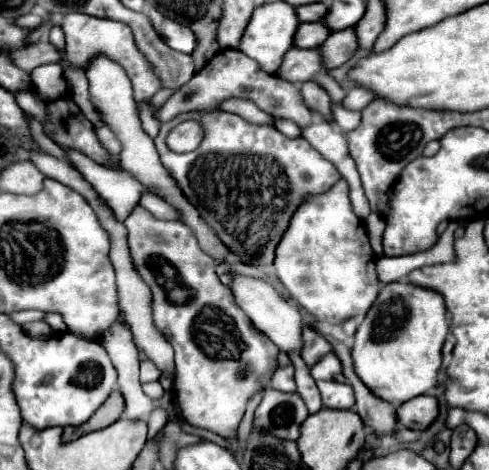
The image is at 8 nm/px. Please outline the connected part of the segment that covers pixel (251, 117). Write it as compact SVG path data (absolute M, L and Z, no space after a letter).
M229 99L221 105L221 109L229 111L229 113L237 113L241 115L245 121L253 123L253 125L269 125L269 127L275 127L275 121L271 115L263 113L261 109L257 109L257 105L253 105L251 101L245 101L245 99Z

